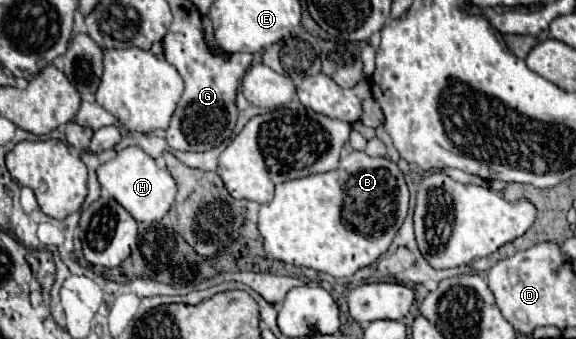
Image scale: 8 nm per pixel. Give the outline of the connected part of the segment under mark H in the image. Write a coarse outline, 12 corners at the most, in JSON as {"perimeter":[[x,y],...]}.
{"perimeter":[[139,146],[97,168],[137,222],[161,220],[177,196],[167,168]]}

